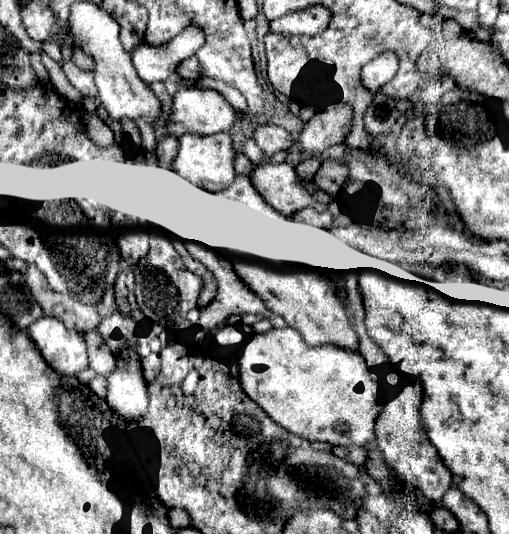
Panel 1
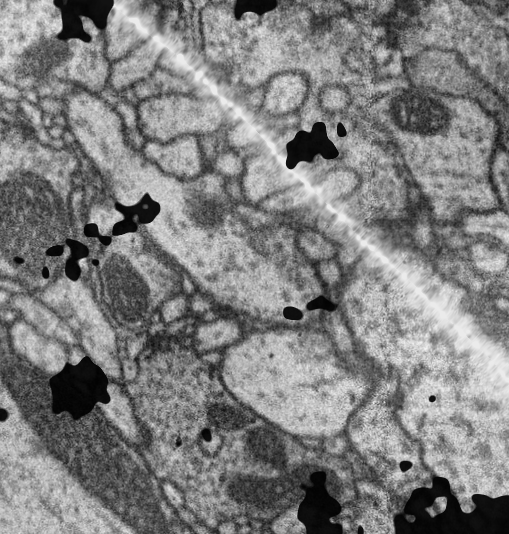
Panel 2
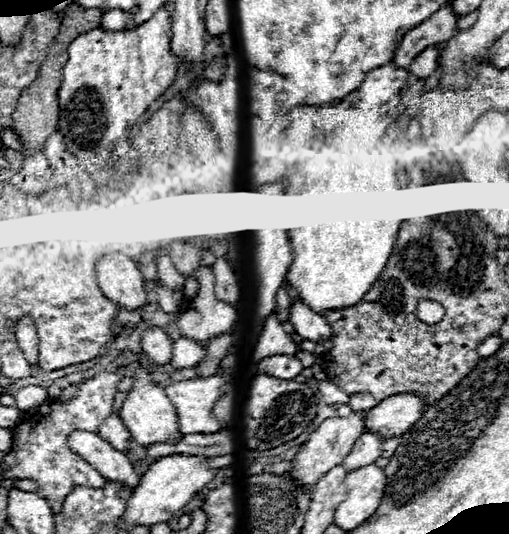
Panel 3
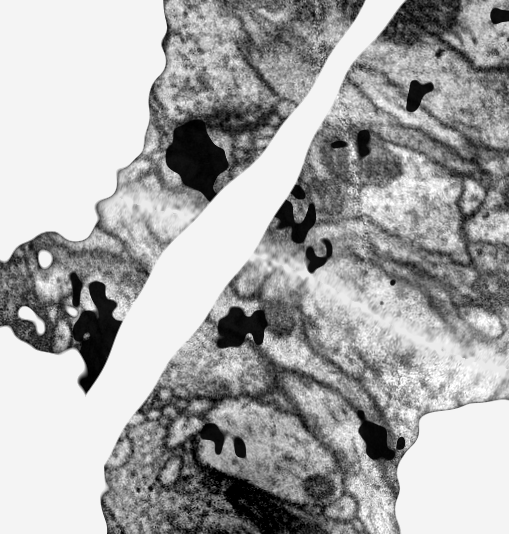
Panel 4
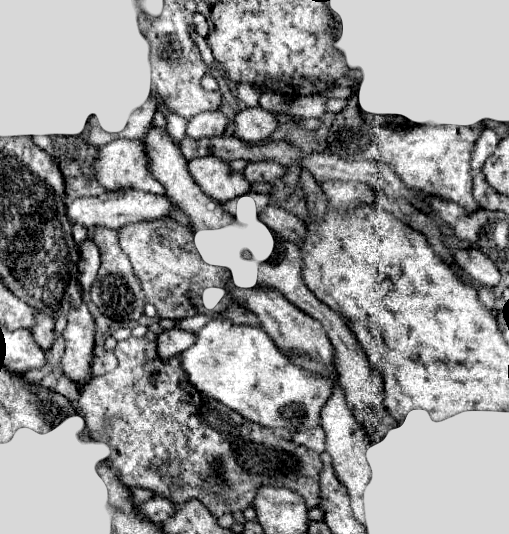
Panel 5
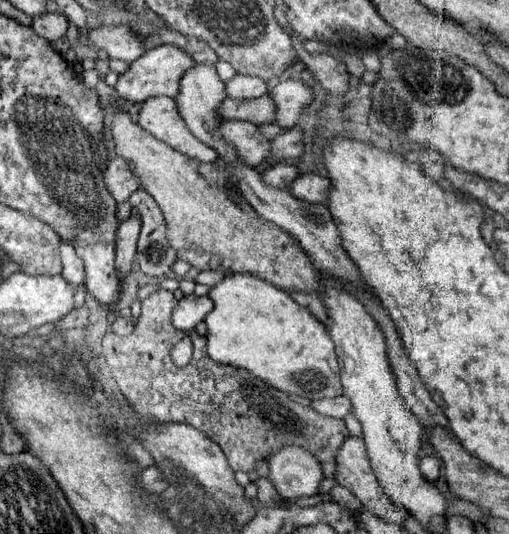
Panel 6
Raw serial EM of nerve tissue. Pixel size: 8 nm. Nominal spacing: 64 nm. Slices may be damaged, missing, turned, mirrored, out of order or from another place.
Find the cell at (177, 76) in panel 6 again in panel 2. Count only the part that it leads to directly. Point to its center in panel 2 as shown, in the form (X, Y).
(167, 117)

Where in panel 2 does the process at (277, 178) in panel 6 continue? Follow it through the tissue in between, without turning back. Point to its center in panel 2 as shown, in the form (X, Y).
(284, 202)

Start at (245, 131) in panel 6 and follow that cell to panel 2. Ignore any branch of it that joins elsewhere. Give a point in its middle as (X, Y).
(265, 176)

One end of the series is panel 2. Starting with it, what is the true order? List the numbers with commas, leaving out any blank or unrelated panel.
2, 3, 1, 5, 4, 6

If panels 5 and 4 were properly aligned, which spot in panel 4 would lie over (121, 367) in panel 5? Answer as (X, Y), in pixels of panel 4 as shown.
(141, 451)

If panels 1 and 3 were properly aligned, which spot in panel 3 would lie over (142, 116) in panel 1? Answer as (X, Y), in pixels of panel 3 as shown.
(175, 479)

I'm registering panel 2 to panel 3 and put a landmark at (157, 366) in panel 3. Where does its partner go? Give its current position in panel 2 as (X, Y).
(213, 132)

